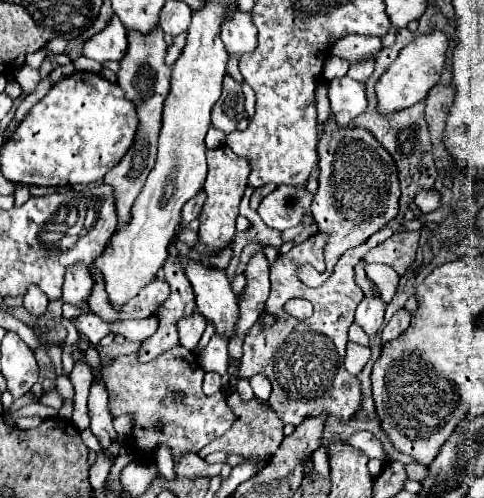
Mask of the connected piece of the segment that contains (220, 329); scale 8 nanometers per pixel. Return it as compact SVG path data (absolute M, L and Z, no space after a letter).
M189 259L185 275L195 291L197 311L217 325L217 333L233 335L233 327L239 319L237 295L225 277L225 271L205 265L203 261Z

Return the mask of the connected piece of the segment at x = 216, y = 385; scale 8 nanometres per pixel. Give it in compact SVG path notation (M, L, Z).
M207 372L204 377L204 393L211 395L221 390L221 376L214 372Z

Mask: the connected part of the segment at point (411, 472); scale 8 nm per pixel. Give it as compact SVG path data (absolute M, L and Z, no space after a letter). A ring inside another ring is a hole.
M409 463L409 465L405 465L405 469L407 469L409 479L415 479L415 481L423 481L425 473L429 471L427 465L417 465L417 463Z

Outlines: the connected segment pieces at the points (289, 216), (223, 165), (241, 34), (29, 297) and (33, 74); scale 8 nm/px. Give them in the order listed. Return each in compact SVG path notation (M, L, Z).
M279 185L271 195L261 201L257 213L261 215L267 227L285 231L289 227L297 227L303 221L311 201L313 193L305 187Z
M221 145L207 151L207 165L209 175L203 187L207 191L207 203L199 215L199 243L205 245L205 251L219 251L235 237L235 219L239 215L239 203L249 177L249 161L245 161L245 157L237 157L227 145Z
M237 9L233 19L221 25L221 41L225 43L227 53L237 59L245 53L253 53L253 49L257 49L257 27L253 25L251 15Z
M35 285L29 287L29 291L25 295L25 303L23 303L23 307L29 311L29 315L33 319L41 319L45 315L45 311L47 311L47 305L49 305L49 301L47 301L45 293Z
M23 65L17 73L15 73L15 79L17 79L17 83L21 85L21 97L25 97L25 95L29 95L29 93L33 93L35 89L37 89L37 85L39 85L39 81L41 81L41 77L39 77L39 71L37 69L31 69L29 65Z

